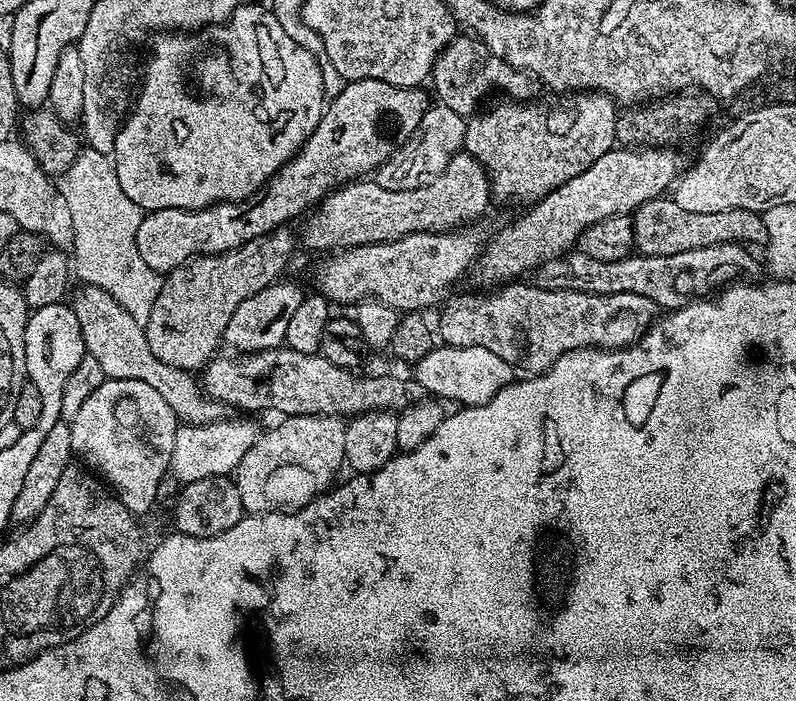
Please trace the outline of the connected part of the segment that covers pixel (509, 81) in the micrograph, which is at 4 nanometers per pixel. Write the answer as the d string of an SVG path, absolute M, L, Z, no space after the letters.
M471 34L457 35L448 43L432 67L430 84L436 87L435 99L450 106L454 114L468 118L477 111L480 100L487 98L491 92L505 92L505 97L516 102L523 102L533 95L534 81L528 73L510 66L502 58L492 55L492 51Z

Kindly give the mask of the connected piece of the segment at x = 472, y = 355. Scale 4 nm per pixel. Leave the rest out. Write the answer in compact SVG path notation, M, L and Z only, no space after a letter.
M435 346L420 361L414 364L414 379L424 387L429 397L441 401L453 400L456 406L485 404L498 394L506 385L513 383L514 369L498 354L486 350L483 346Z

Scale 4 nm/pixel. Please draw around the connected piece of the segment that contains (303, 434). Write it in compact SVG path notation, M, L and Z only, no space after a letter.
M289 416L279 421L272 429L265 431L260 439L246 450L246 458L238 462L234 479L238 494L242 498L245 513L257 516L267 512L297 512L324 495L337 483L340 467L345 467L346 450L345 421L338 416Z

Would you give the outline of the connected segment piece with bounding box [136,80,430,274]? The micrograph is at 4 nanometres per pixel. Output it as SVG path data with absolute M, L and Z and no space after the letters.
M377 80L347 81L342 94L327 101L324 117L308 141L268 179L266 191L259 198L247 203L225 202L198 210L167 208L141 215L136 241L142 262L150 270L167 274L194 256L215 256L217 252L241 248L254 238L285 227L292 222L288 220L303 217L337 188L375 173L412 137L430 107L430 96L428 100L424 91L423 87L403 88Z

